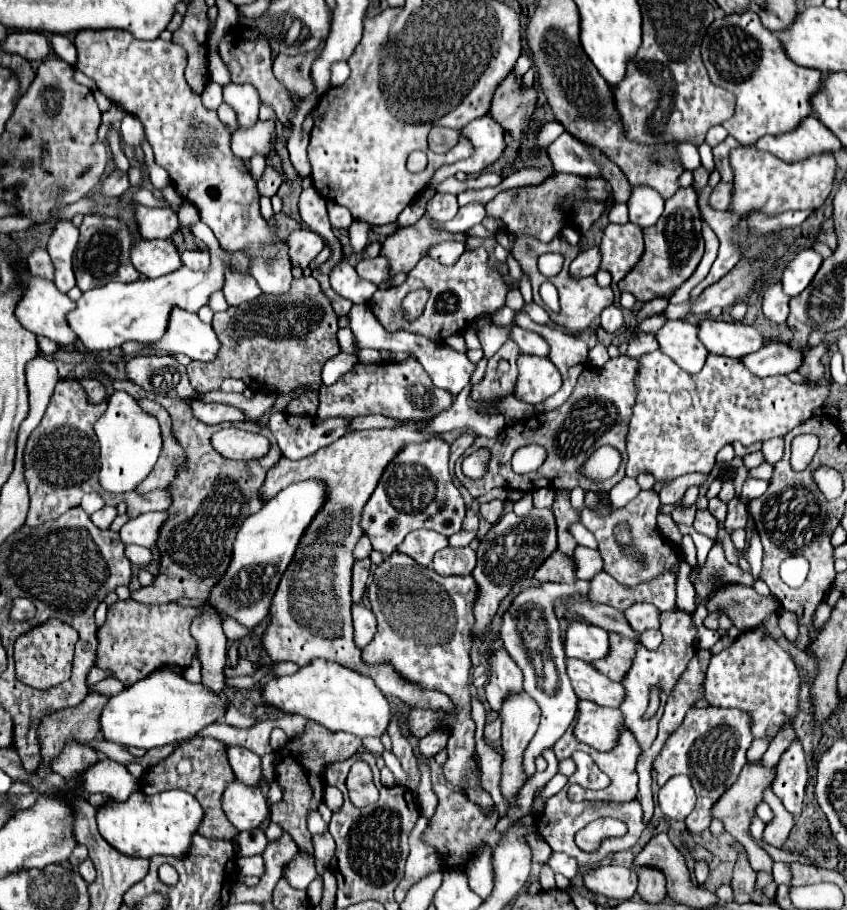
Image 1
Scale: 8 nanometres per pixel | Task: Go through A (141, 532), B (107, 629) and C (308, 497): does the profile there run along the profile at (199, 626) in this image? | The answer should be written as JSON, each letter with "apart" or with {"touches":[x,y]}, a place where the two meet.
{"A":"apart","B":{"touches":[190,632]},"C":{"touches":[213,608]}}

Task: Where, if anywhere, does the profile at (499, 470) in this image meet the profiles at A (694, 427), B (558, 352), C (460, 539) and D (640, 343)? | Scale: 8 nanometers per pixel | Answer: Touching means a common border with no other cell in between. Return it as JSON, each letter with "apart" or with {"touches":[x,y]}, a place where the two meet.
{"A":{"touches":[633,381]},"B":{"touches":[572,390]},"C":"apart","D":{"touches":[631,357]}}

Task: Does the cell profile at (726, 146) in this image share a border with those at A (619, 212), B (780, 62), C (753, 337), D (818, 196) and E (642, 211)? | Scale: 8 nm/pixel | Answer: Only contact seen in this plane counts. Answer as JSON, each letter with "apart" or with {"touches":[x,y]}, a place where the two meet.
{"A":"apart","B":{"touches":[735,138]},"C":"apart","D":{"touches":[730,162]},"E":"apart"}

